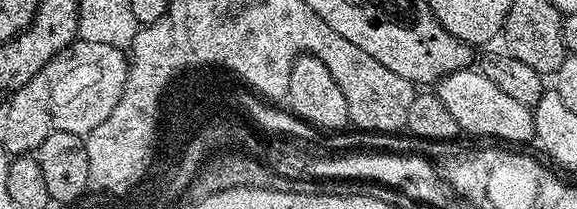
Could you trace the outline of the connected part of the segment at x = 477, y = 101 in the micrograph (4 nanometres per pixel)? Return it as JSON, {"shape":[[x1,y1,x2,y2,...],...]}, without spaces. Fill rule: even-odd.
{"shape":[[463,69,453,71,451,75,446,75,438,80,436,94,439,101,444,105,444,109,448,109,448,113,452,113,452,117,456,119,463,132,467,131,470,135,491,135,494,139,507,139,508,142,506,143,510,145,531,142,534,139,533,110,524,106,520,101,508,97,508,93,504,93,504,89,496,89,496,85,492,85,492,81,488,81,488,77,484,77,481,70]]}

